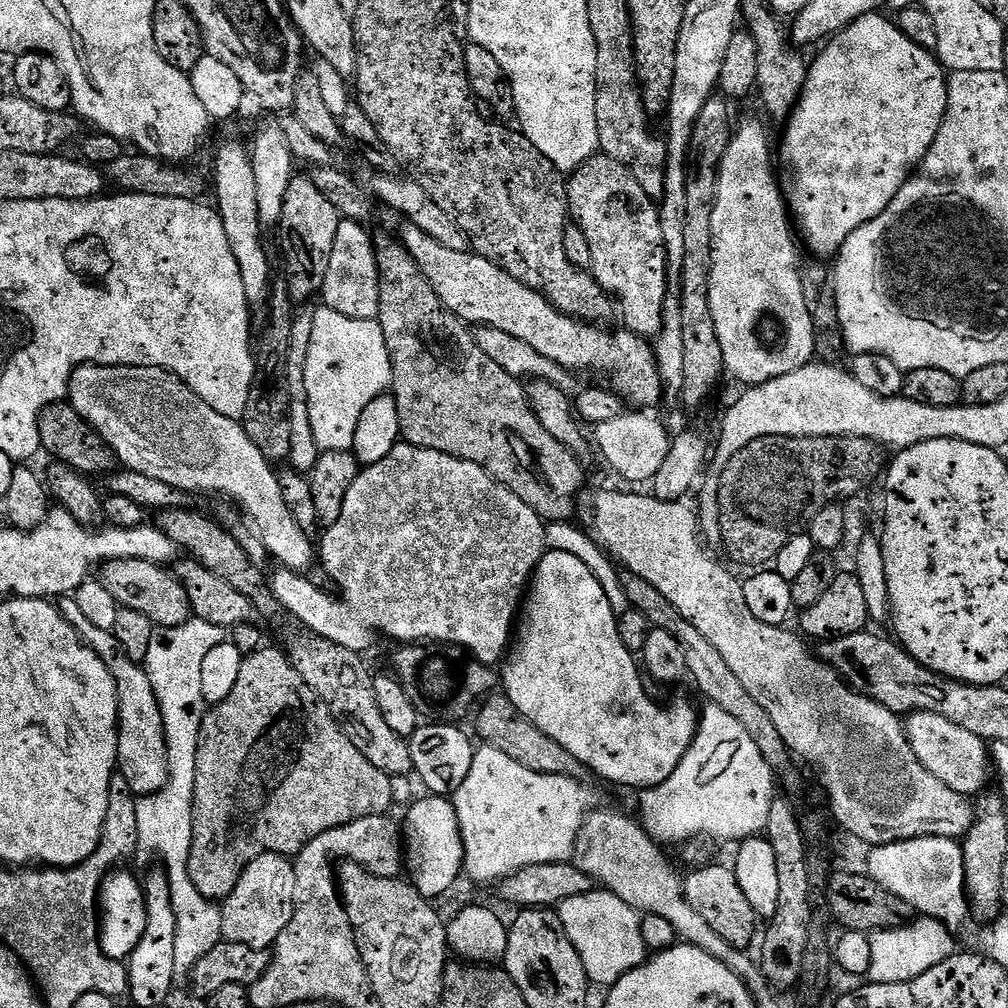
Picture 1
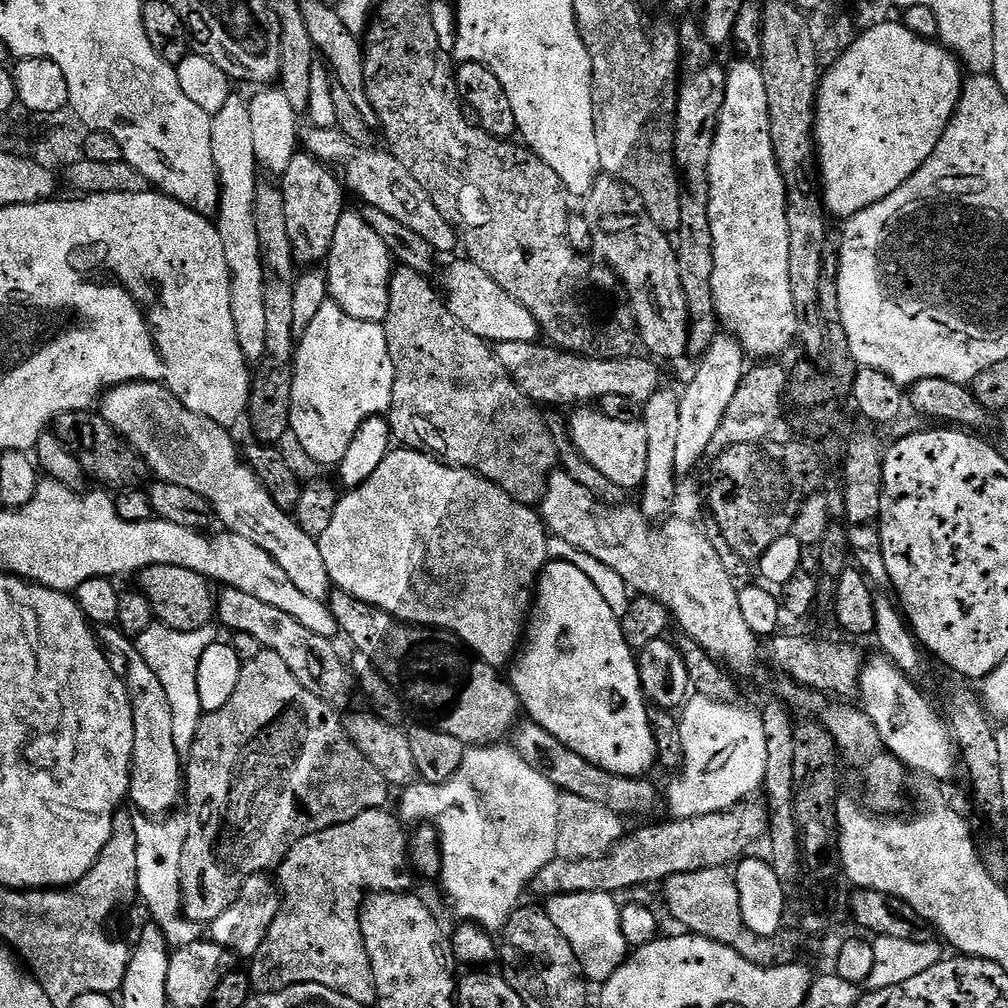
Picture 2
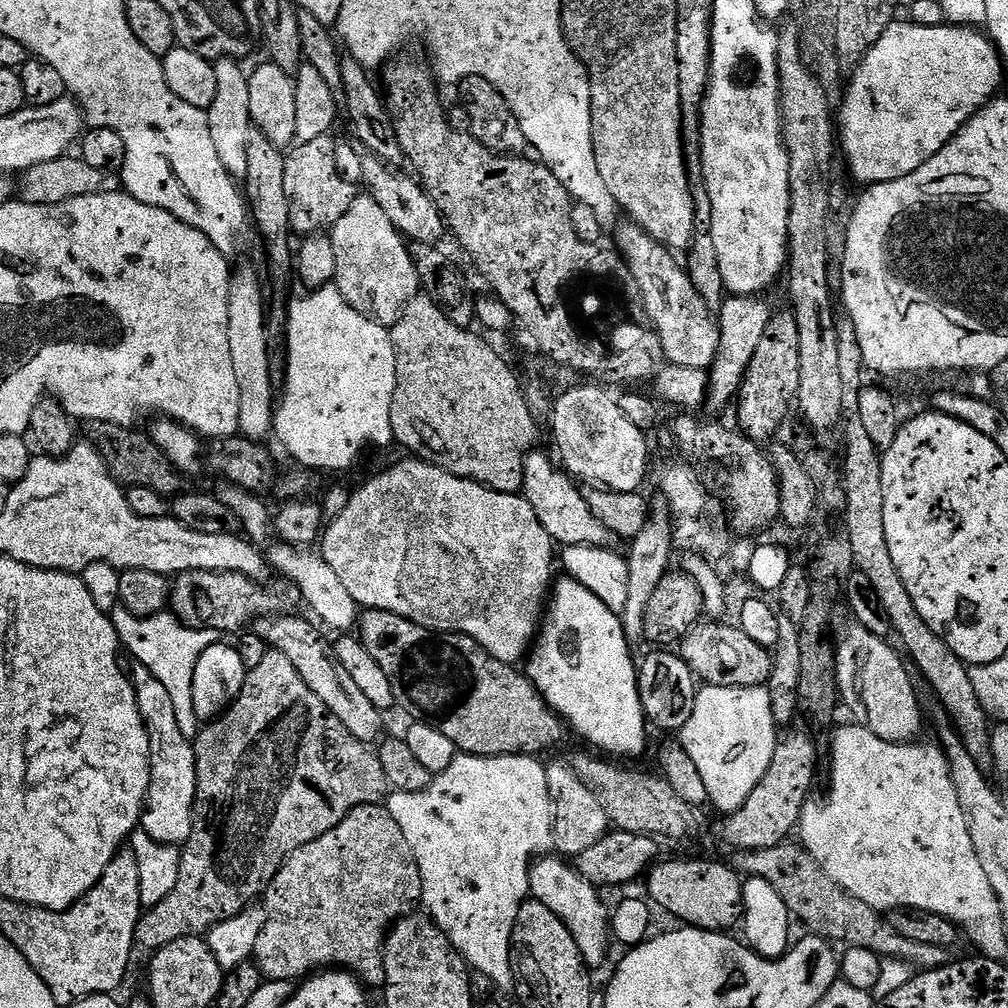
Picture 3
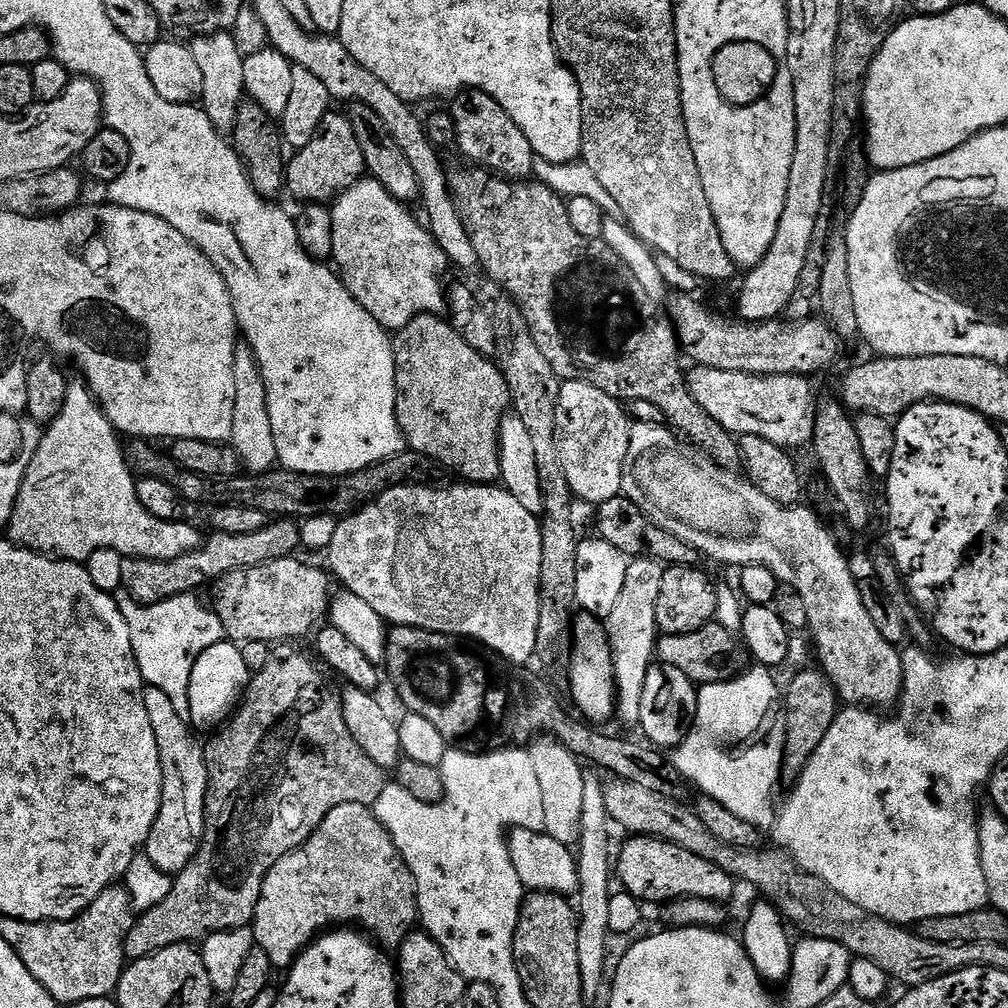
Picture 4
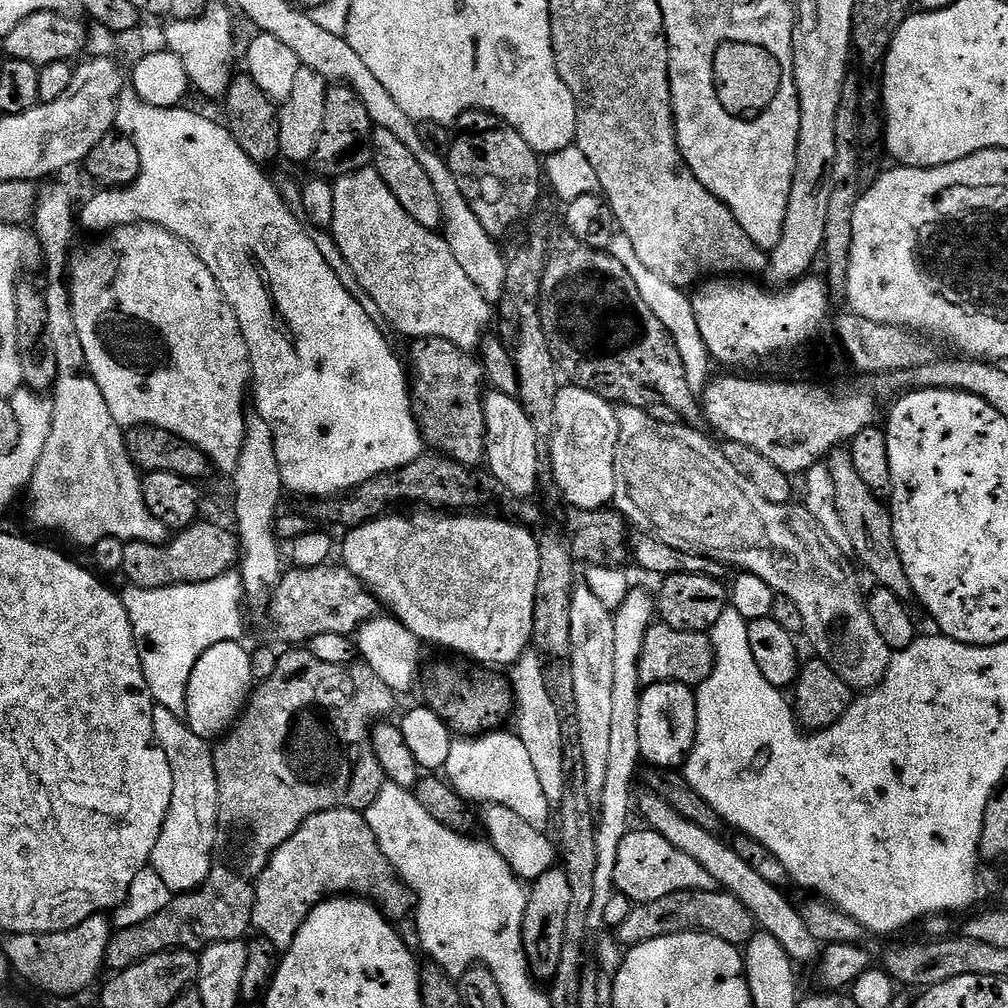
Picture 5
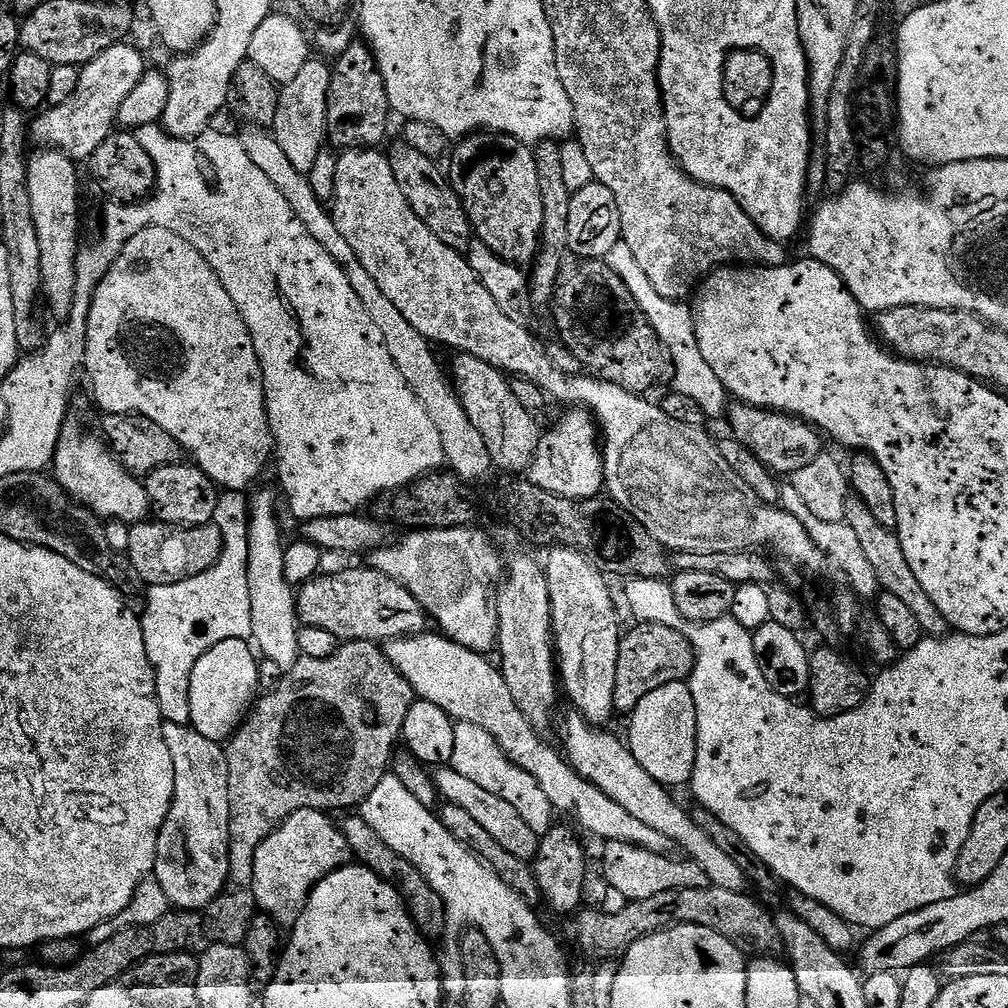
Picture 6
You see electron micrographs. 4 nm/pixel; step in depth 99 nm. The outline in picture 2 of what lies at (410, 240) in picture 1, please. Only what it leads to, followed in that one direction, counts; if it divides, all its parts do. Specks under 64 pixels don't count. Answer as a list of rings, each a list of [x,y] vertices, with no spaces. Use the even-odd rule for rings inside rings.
[[[467,258],[454,261],[448,268],[446,303],[454,314],[454,318],[458,318],[458,322],[462,322],[462,326],[466,326],[466,330],[470,330],[470,334],[478,334],[478,338],[489,341],[493,345],[502,342],[537,342],[542,332],[534,314],[530,314],[530,310],[526,306],[522,306],[522,302],[518,302],[510,293],[502,290],[502,286],[498,286],[498,282],[494,282],[494,278],[490,278],[490,274],[486,274],[486,270],[482,270],[474,261]]]

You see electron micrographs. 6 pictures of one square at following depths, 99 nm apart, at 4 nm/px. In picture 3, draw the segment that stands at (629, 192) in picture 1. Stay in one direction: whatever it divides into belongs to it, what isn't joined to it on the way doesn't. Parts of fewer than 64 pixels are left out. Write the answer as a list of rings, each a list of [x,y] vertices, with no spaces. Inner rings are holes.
[[[635,222],[627,223],[619,225],[620,237],[615,247],[631,270],[639,295],[644,295],[647,319],[662,342],[665,361],[678,366],[711,369],[720,349],[720,325],[713,309],[704,301],[702,294],[698,294],[685,265],[681,261],[679,264],[672,257],[675,255],[659,244],[645,228]]]

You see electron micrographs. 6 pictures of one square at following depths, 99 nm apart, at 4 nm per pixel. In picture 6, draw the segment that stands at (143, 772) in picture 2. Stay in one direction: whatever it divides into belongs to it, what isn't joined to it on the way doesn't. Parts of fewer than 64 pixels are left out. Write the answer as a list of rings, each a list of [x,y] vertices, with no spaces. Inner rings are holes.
[[[165,723],[164,741],[174,761],[174,798],[156,843],[154,878],[173,909],[199,910],[215,900],[228,882],[228,771],[224,748],[217,741],[202,738],[186,724]]]

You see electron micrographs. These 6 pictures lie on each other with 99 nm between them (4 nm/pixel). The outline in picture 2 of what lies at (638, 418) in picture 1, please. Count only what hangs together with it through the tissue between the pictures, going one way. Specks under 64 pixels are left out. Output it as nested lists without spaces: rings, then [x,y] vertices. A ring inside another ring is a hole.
[[[592,406],[573,411],[570,416],[570,435],[576,448],[597,470],[602,470],[610,482],[618,482],[626,490],[639,489],[646,478],[646,460],[650,454],[650,442],[643,423],[618,422],[603,410],[596,412]]]

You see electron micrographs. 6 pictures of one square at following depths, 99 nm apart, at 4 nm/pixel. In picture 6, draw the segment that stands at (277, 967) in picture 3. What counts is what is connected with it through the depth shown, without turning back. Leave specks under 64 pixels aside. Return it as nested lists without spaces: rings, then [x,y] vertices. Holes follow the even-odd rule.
[[[316,808],[298,810],[258,846],[254,854],[252,897],[256,899],[256,908],[277,925],[296,924],[313,886],[353,859],[346,838],[332,819],[329,813]]]

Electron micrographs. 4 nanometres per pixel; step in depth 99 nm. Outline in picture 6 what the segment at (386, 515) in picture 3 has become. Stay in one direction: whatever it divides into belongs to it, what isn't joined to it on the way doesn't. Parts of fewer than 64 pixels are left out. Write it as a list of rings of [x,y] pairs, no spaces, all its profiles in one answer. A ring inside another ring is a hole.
[[[469,526],[466,528],[426,528],[423,530],[412,530],[407,533],[408,536],[401,544],[385,546],[377,548],[375,552],[371,553],[370,564],[371,567],[377,568],[382,574],[386,574],[390,579],[397,580],[403,588],[410,590],[410,594],[414,594],[414,598],[420,603],[425,610],[425,613],[430,617],[433,625],[437,624],[439,631],[447,636],[449,640],[453,640],[455,644],[469,648],[471,652],[478,652],[481,654],[488,654],[497,647],[498,644],[498,625],[496,622],[496,614],[494,611],[494,589],[501,583],[502,580],[502,556],[496,553],[496,548],[483,536],[480,532],[475,532],[475,527]]]

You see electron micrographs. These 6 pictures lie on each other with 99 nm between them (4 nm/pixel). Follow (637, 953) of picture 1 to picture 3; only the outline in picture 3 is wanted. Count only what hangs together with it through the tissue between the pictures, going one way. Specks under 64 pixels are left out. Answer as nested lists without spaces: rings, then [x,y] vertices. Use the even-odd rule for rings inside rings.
[[[556,854],[545,855],[533,863],[528,872],[528,890],[531,899],[542,902],[542,906],[558,914],[566,930],[570,930],[574,942],[578,942],[578,950],[585,964],[589,969],[596,970],[607,958],[610,945],[610,912],[600,901],[601,893],[593,884],[586,882],[586,878],[582,878],[567,859]]]

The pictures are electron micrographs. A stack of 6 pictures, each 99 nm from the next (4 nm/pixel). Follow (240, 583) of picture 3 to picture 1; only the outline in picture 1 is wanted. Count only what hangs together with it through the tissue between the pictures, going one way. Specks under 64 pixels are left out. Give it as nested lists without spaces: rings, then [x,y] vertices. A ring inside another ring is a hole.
[[[122,558],[106,561],[99,572],[100,584],[110,590],[116,604],[126,610],[138,610],[138,614],[150,618],[156,628],[173,628],[193,619],[192,603],[182,582],[176,577],[175,571],[165,565],[142,558]]]

